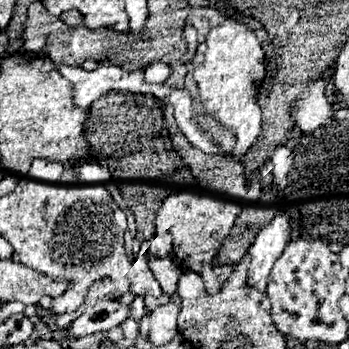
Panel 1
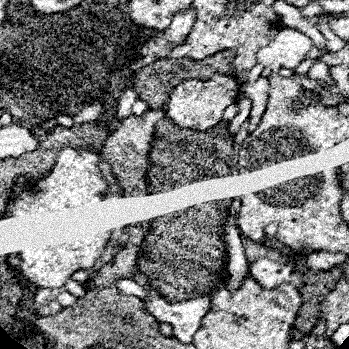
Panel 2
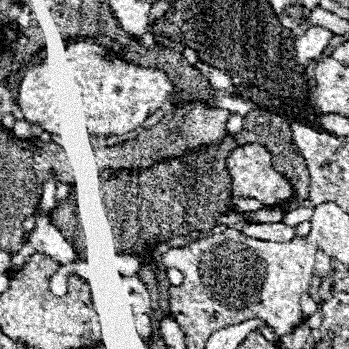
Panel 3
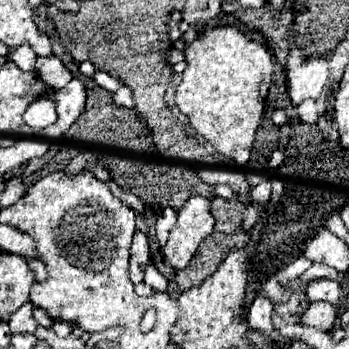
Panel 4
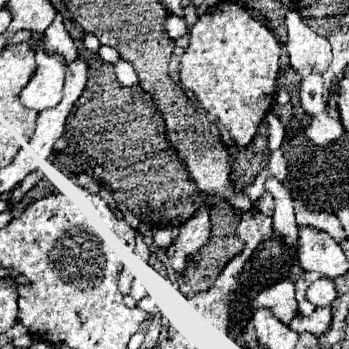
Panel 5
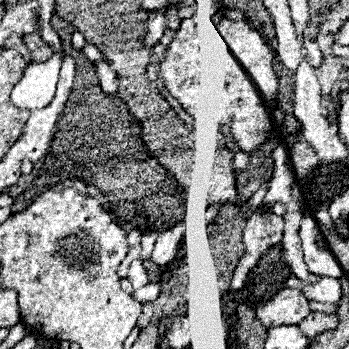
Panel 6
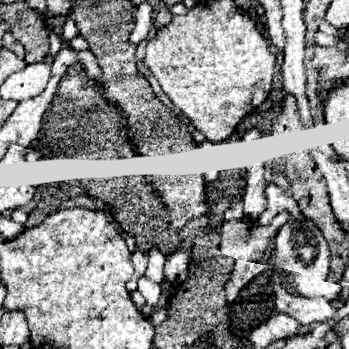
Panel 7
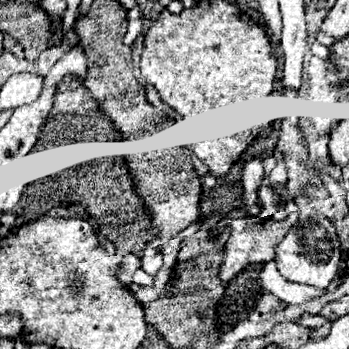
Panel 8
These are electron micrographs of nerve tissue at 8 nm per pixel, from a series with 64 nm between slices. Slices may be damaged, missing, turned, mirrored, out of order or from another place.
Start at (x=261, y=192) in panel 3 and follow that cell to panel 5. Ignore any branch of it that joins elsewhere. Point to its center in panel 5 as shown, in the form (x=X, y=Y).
(x=194, y=234)

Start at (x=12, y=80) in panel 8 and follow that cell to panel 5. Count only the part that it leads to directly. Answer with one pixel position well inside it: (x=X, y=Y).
(x=45, y=90)

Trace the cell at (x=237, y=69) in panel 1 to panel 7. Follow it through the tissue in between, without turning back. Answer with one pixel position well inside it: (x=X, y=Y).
(x=214, y=68)

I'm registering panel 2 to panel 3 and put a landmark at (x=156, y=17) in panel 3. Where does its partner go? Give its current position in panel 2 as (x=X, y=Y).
(x=17, y=132)

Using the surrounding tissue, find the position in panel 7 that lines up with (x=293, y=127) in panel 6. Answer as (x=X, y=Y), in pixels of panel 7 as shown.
(x=282, y=109)

